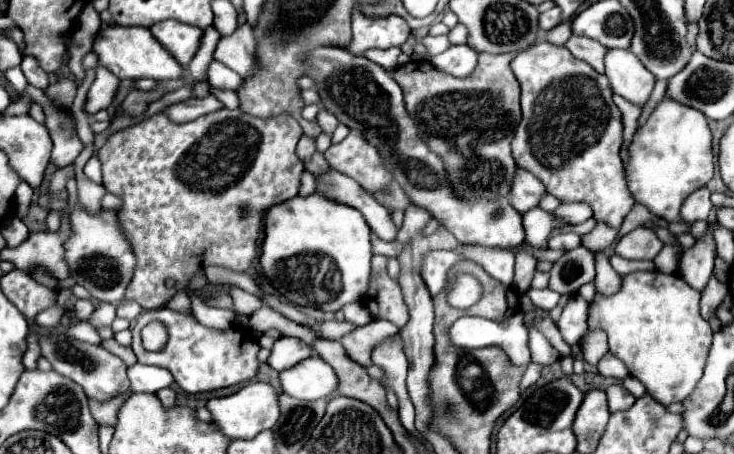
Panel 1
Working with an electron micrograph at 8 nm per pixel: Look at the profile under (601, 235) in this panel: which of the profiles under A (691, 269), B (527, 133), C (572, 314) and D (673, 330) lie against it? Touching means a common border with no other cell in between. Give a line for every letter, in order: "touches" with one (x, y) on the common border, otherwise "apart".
A: apart
B: touches (607, 225)
C: apart
D: apart

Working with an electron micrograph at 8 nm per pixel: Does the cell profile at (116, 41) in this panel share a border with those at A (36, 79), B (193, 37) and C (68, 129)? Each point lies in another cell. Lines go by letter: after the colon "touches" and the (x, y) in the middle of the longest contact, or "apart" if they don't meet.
A: apart
B: touches (166, 49)
C: apart

